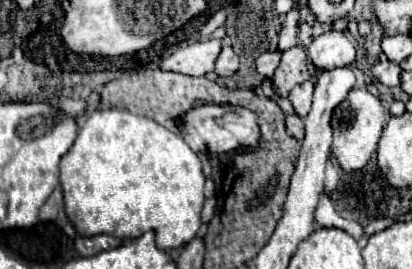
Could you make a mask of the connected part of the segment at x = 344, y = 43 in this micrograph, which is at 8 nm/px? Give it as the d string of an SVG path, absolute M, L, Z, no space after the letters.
M328 30L310 44L310 58L316 70L348 66L356 62L356 46L344 30Z

